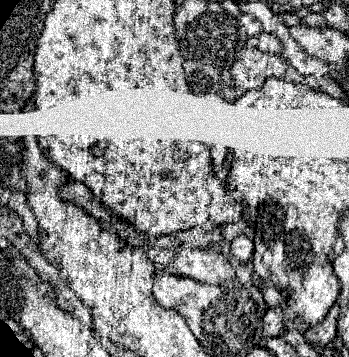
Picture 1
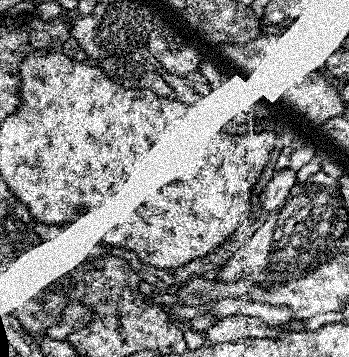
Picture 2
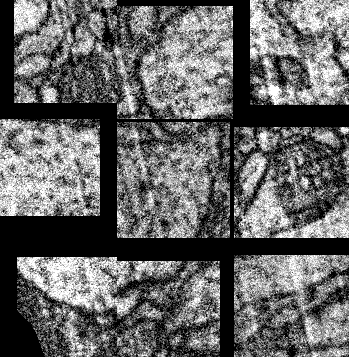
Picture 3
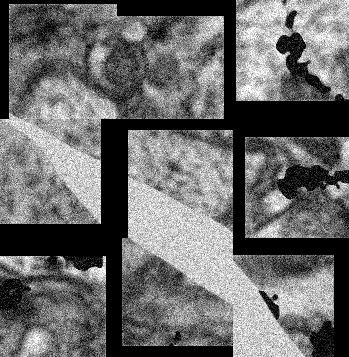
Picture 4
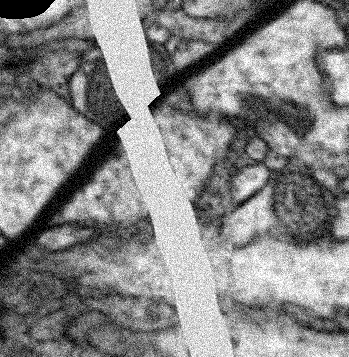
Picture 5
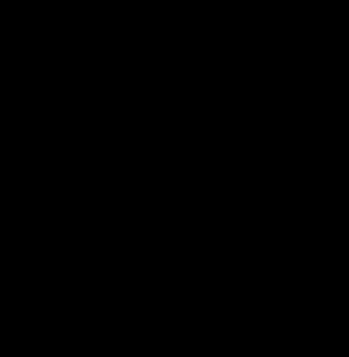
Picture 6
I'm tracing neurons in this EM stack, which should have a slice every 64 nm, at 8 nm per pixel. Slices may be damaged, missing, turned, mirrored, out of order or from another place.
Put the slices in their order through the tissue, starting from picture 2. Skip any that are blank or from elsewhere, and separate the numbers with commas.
2, 4, 3, 5, 1

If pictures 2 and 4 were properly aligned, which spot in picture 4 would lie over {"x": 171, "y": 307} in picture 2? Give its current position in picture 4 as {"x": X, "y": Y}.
{"x": 128, "y": 324}

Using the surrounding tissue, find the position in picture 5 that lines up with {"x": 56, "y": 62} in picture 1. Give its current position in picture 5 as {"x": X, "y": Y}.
{"x": 17, "y": 215}

